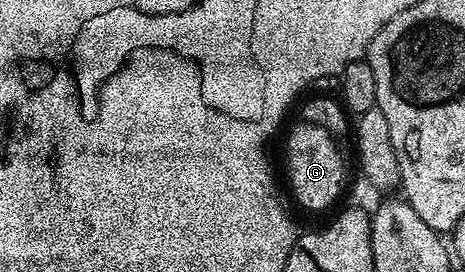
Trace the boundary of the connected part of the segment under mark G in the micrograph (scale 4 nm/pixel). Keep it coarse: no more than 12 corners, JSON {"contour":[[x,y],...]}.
{"contour":[[298,120],[285,137],[289,189],[329,209],[345,189],[338,138]]}

